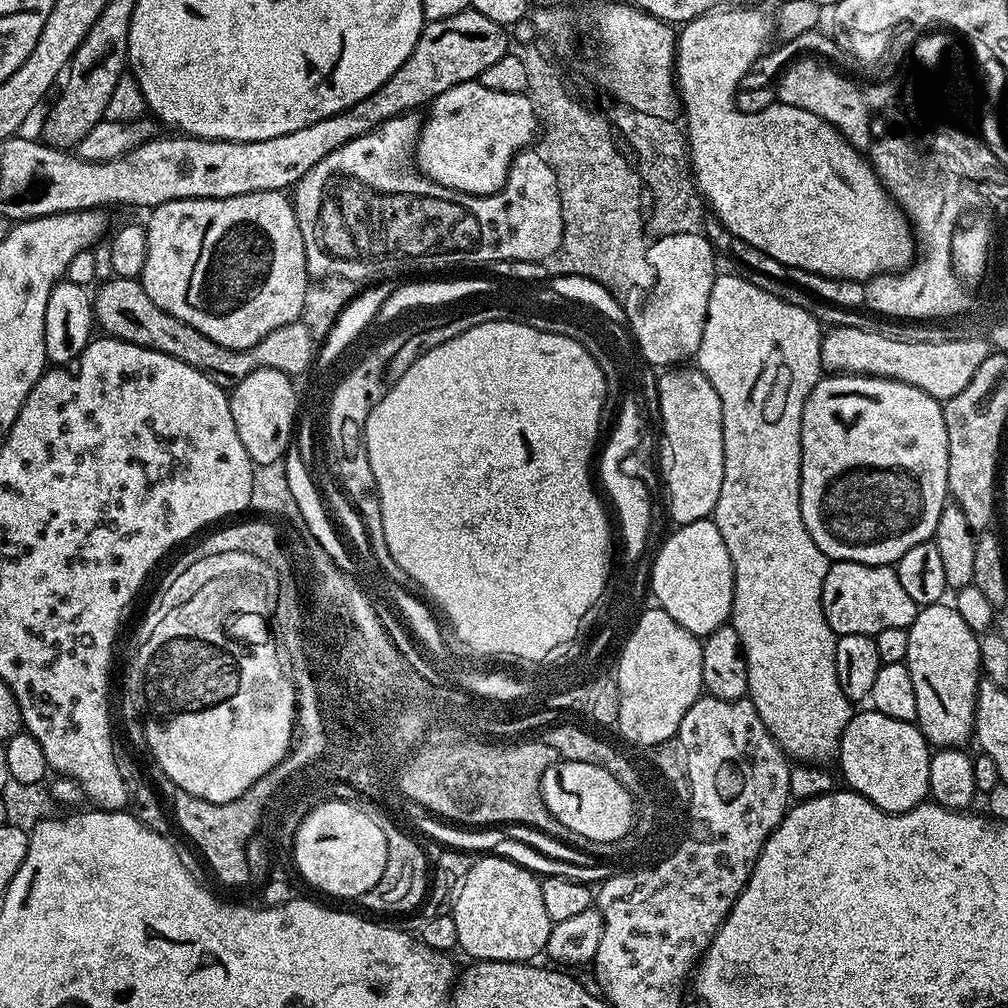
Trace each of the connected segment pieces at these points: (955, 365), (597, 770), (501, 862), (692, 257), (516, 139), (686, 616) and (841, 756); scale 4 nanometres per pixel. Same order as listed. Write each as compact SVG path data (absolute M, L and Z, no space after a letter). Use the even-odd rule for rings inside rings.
M832 328L823 333L823 338L820 366L825 373L880 376L884 380L906 382L910 386L918 386L918 390L941 402L954 398L958 390L963 390L966 382L974 378L974 370L978 370L978 366L982 366L982 362L990 354L989 341L984 338L979 340L976 336L968 336L965 340L940 340L935 344L932 340L895 340L892 336L883 336L868 328Z
M559 759L551 764L540 779L540 797L546 810L550 810L562 826L598 843L617 843L627 837L633 831L638 815L638 808L635 808L627 786L609 770L592 765L589 760Z
M484 854L472 860L470 870L458 885L450 904L458 926L458 948L473 961L532 962L548 946L552 919L542 903L540 880L533 872L499 854Z
M699 232L691 238L669 239L656 260L650 258L656 272L660 272L658 276L664 276L660 278L660 294L654 299L653 311L636 314L629 327L640 355L651 367L669 368L687 363L701 345L710 290L718 275L714 248L706 237Z
M474 80L438 94L427 112L414 145L415 167L436 184L471 196L499 192L513 158L531 145L538 132L535 108L525 93L502 94Z
M709 518L679 525L676 533L669 535L659 545L656 561L650 565L650 592L656 595L655 603L678 626L690 630L690 634L698 637L709 636L714 630L729 623L732 615L732 603L734 602L734 566L730 562L730 550L726 550L726 542L722 542L722 534L718 534L716 521Z
M875 710L868 712L857 711L840 739L838 749L838 761L844 771L844 780L849 789L865 796L874 806L878 806L884 812L909 812L911 808L917 808L919 804L929 799L930 762L933 753L930 745L920 733L919 727L911 720L899 720L898 718L886 718L886 714Z

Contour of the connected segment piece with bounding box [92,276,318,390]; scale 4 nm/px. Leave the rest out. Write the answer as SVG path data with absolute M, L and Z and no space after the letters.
M118 276L103 281L99 287L94 292L92 314L104 336L113 336L116 340L125 340L134 346L170 354L170 358L178 358L178 362L194 366L198 374L206 374L210 382L225 390L235 388L238 382L242 382L242 378L259 368L285 372L293 378L299 377L299 372L304 372L311 366L312 356L314 360L314 353L318 348L310 330L301 322L282 326L262 338L262 342L249 348L227 348L214 342L214 338L206 338L202 330L194 330L194 326L182 322L182 318L166 314L166 310L162 310L162 306L156 305L150 294L146 294L139 279Z

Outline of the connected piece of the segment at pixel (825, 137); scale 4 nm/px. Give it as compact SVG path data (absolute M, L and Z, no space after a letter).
M721 7L719 10L706 12L700 17L685 23L679 29L676 38L676 61L675 61L675 86L679 91L682 115L687 124L687 159L696 164L696 176L700 189L706 193L708 199L707 207L711 215L719 221L719 225L728 232L729 237L749 243L764 251L770 258L777 259L784 264L785 269L798 269L810 271L814 275L828 276L830 279L848 279L865 282L880 273L889 273L894 264L904 254L904 232L902 230L902 216L896 207L894 200L884 189L883 182L876 176L874 168L862 155L861 149L855 148L845 140L842 133L830 122L818 118L818 114L810 114L810 110L802 110L798 106L772 103L769 108L761 113L742 113L736 108L736 95L740 88L742 78L746 70L750 70L759 57L765 55L764 44L768 43L769 32L773 31L771 17L760 8L747 7Z

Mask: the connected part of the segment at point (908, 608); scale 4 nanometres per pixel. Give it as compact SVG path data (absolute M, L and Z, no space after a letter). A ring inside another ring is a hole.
M837 560L829 563L828 573L822 582L822 610L826 614L826 622L837 636L862 634L874 637L878 630L890 630L890 626L911 626L918 606L906 594L895 567Z

